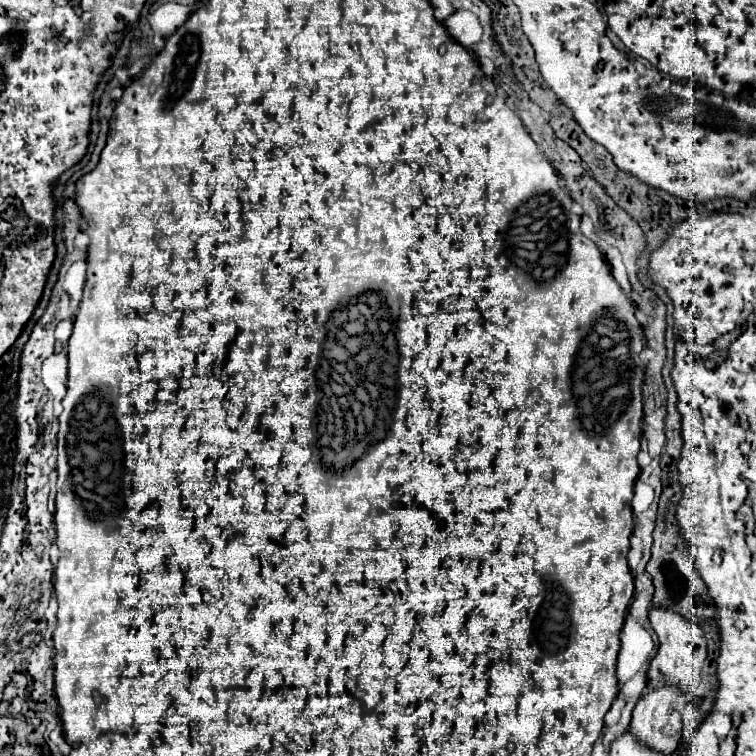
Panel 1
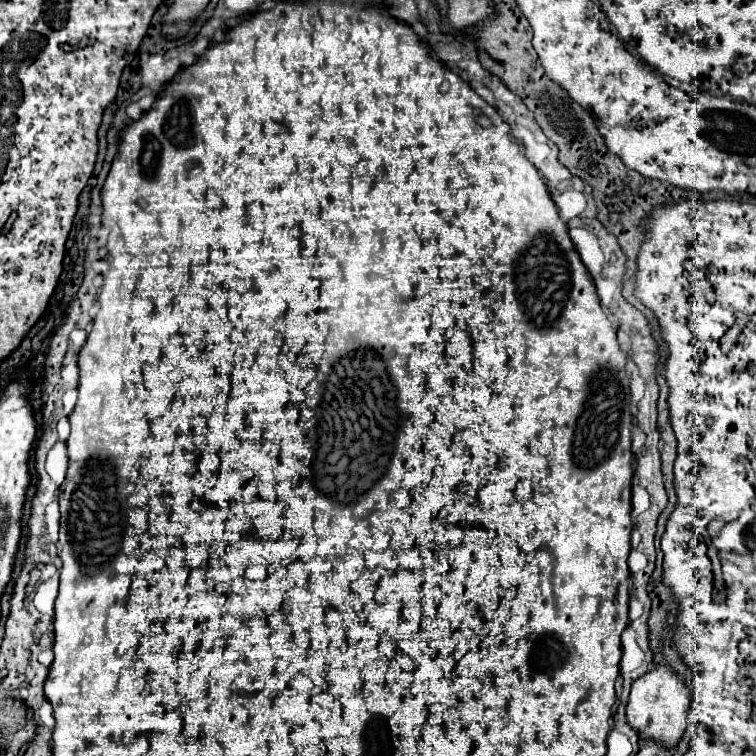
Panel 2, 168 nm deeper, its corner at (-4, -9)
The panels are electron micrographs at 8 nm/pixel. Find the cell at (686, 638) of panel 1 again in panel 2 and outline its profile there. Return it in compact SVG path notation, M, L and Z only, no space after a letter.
M659 667L659 671L649 671L633 683L627 703L627 723L637 731L641 741L655 741L665 749L675 749L687 729L689 703L691 693L687 683L681 681L669 667Z

